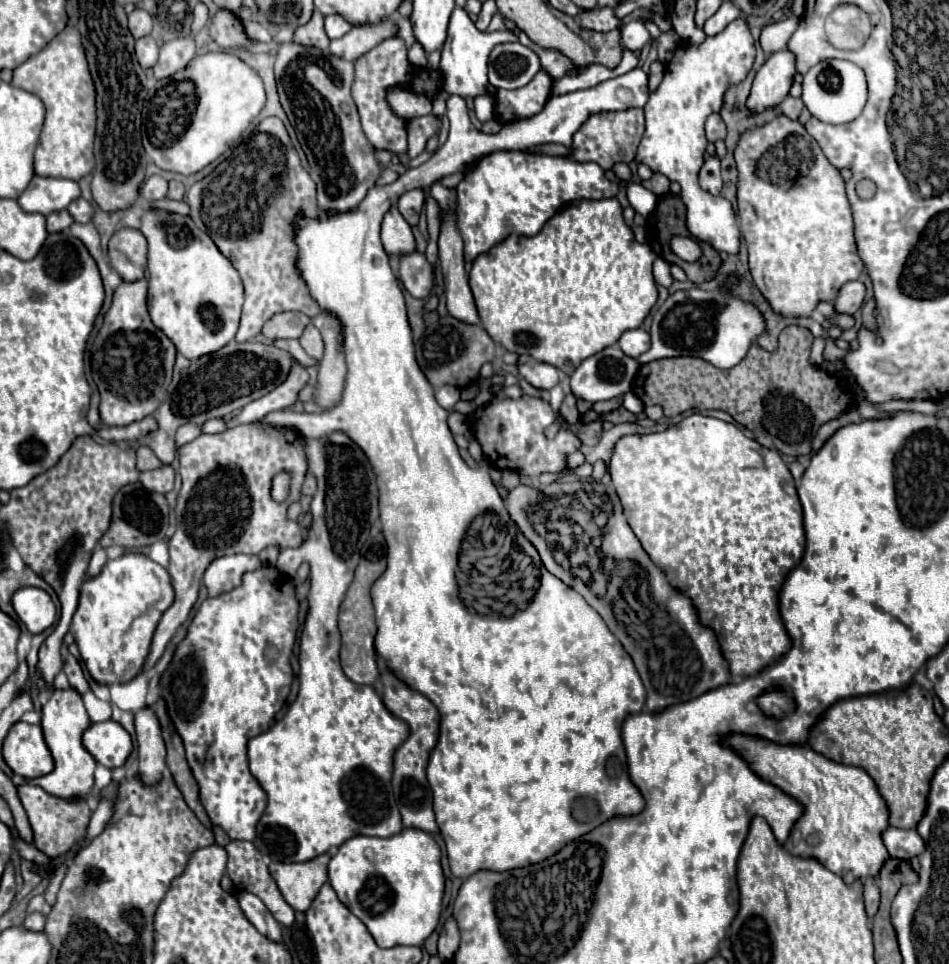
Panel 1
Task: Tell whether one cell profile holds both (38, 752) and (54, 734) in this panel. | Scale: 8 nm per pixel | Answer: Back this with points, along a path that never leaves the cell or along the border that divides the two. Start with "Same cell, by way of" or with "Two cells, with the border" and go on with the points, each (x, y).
Two cells, with the border (22, 780), (46, 776), (54, 768), (54, 760), (51, 752), (49, 752), (49, 748), (47, 748), (47, 744), (45, 744), (43, 729), (40, 725)

